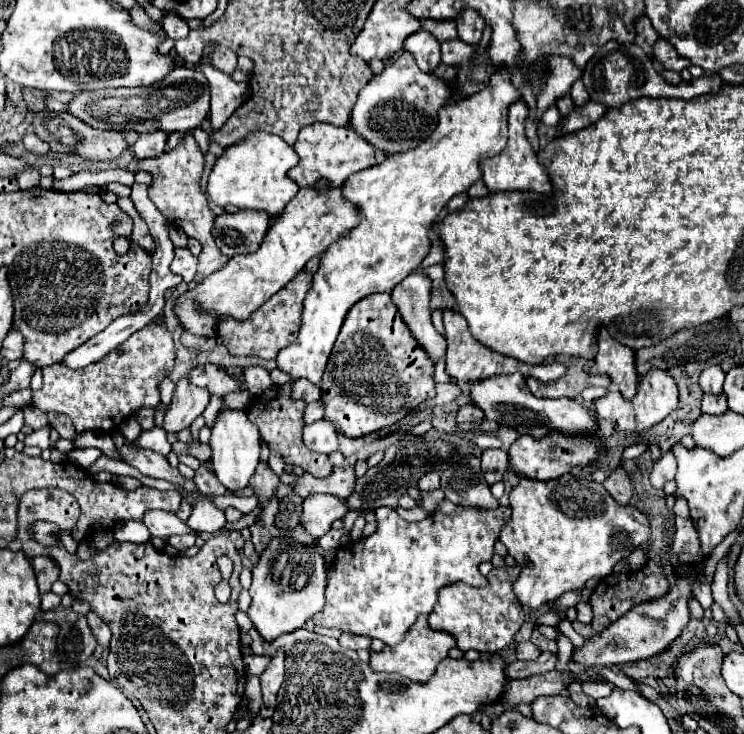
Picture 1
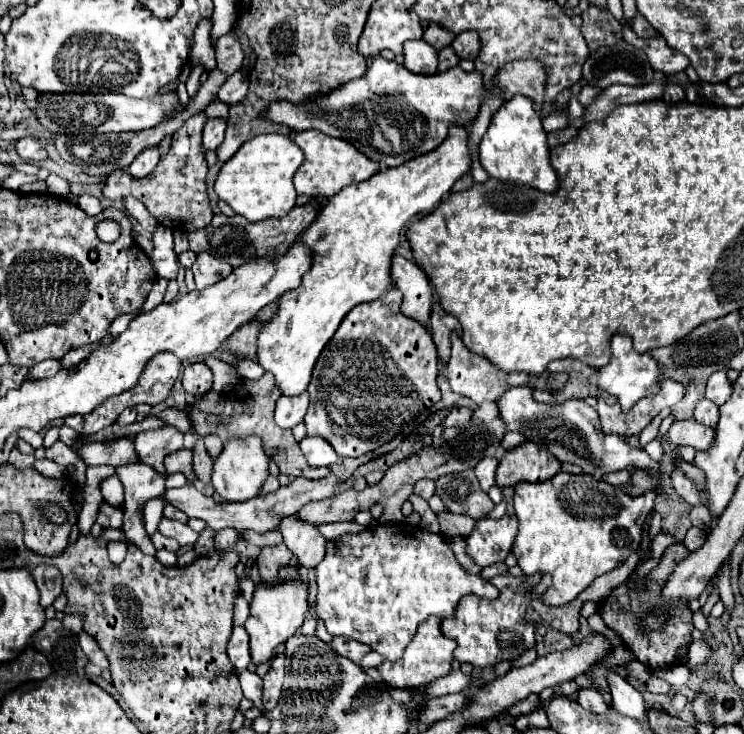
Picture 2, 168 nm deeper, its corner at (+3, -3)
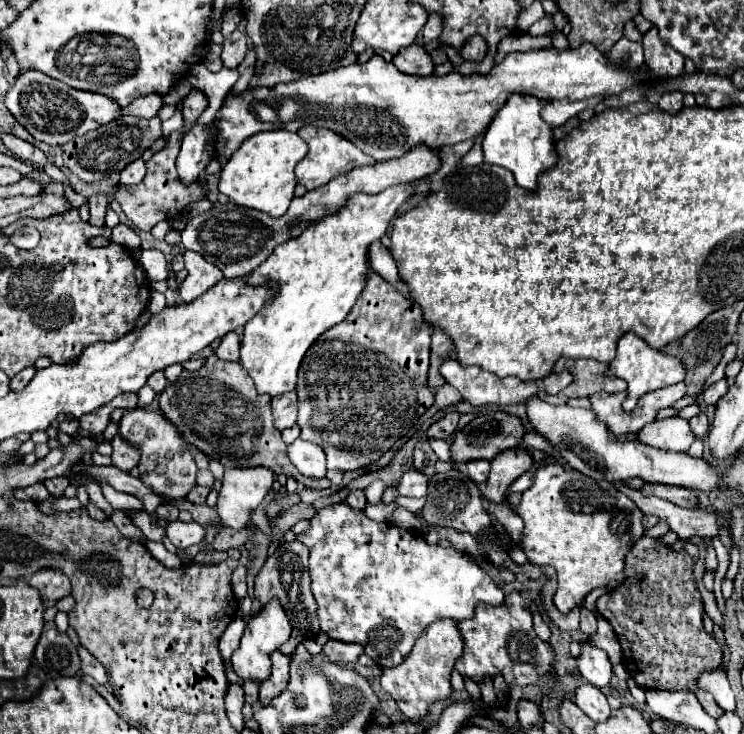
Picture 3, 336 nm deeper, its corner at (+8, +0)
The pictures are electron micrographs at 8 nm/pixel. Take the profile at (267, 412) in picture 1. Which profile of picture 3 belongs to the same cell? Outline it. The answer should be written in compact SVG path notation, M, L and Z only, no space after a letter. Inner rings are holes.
M212 354L200 370L184 370L176 382L162 390L162 412L192 446L226 468L264 466L274 474L296 478L306 488L330 488L328 478L312 480L294 470L286 454L286 444L272 422L270 396L256 392L254 382L238 362L224 362Z

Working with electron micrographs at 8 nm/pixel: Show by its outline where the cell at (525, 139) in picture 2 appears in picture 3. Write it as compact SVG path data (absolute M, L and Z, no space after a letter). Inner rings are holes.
M514 94L508 98L508 102L496 112L492 124L486 130L482 148L484 148L484 160L490 164L498 164L508 168L516 184L524 190L536 190L538 176L552 168L558 160L558 154L554 150L554 136L552 128L542 120L540 110L544 108L546 100L526 96L526 94Z

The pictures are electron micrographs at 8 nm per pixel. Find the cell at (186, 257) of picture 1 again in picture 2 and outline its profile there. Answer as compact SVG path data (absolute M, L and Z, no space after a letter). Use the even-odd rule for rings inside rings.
M157 227L153 233L153 243L155 243L155 249L151 251L149 259L155 273L163 279L175 279L179 271L179 263L177 263L177 253L173 249L171 229Z

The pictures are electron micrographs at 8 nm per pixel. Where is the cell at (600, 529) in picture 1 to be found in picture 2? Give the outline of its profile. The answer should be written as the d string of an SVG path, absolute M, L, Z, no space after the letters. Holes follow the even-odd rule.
M559 471L553 479L543 483L519 483L515 485L513 495L513 507L519 519L519 533L513 541L511 553L517 557L517 565L524 575L530 576L535 573L551 575L551 587L547 587L547 591L541 595L543 603L565 605L573 601L583 589L587 589L595 577L615 569L631 553L639 549L641 529L647 515L653 509L655 499L657 499L655 489L649 489L639 497L629 497L619 487L613 487L605 481L597 481L585 473L571 475Z

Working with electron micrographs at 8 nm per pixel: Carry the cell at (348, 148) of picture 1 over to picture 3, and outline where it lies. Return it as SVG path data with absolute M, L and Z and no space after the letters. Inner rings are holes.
M306 124L298 130L298 134L306 140L306 144L310 146L308 154L298 162L296 166L296 178L298 178L298 184L306 186L308 190L314 190L314 188L320 188L320 186L326 186L332 178L340 176L340 174L346 174L350 172L352 168L356 166L364 166L364 164L374 164L374 158L366 156L362 150L358 150L350 140L342 138L340 134L332 132L332 130L326 130L326 128L316 128L312 124Z

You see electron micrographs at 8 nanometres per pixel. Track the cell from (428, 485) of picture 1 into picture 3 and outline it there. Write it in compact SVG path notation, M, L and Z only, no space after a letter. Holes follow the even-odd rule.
M408 470L398 482L400 496L422 498L422 496L426 496L426 490L428 490L428 476L418 470Z

